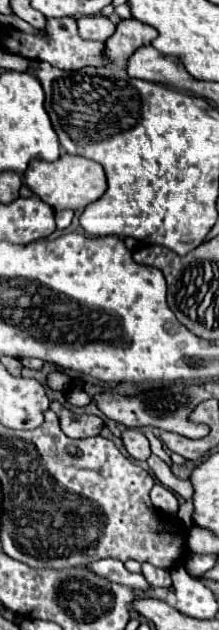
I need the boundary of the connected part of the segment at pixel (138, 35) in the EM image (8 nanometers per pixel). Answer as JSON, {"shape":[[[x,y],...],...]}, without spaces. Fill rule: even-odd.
{"shape":[[[134,18],[130,20],[122,20],[116,26],[116,32],[106,40],[104,46],[104,58],[110,60],[112,64],[126,68],[128,66],[128,58],[142,46],[148,46],[154,38],[158,36],[158,32],[148,26],[142,24]]]}

